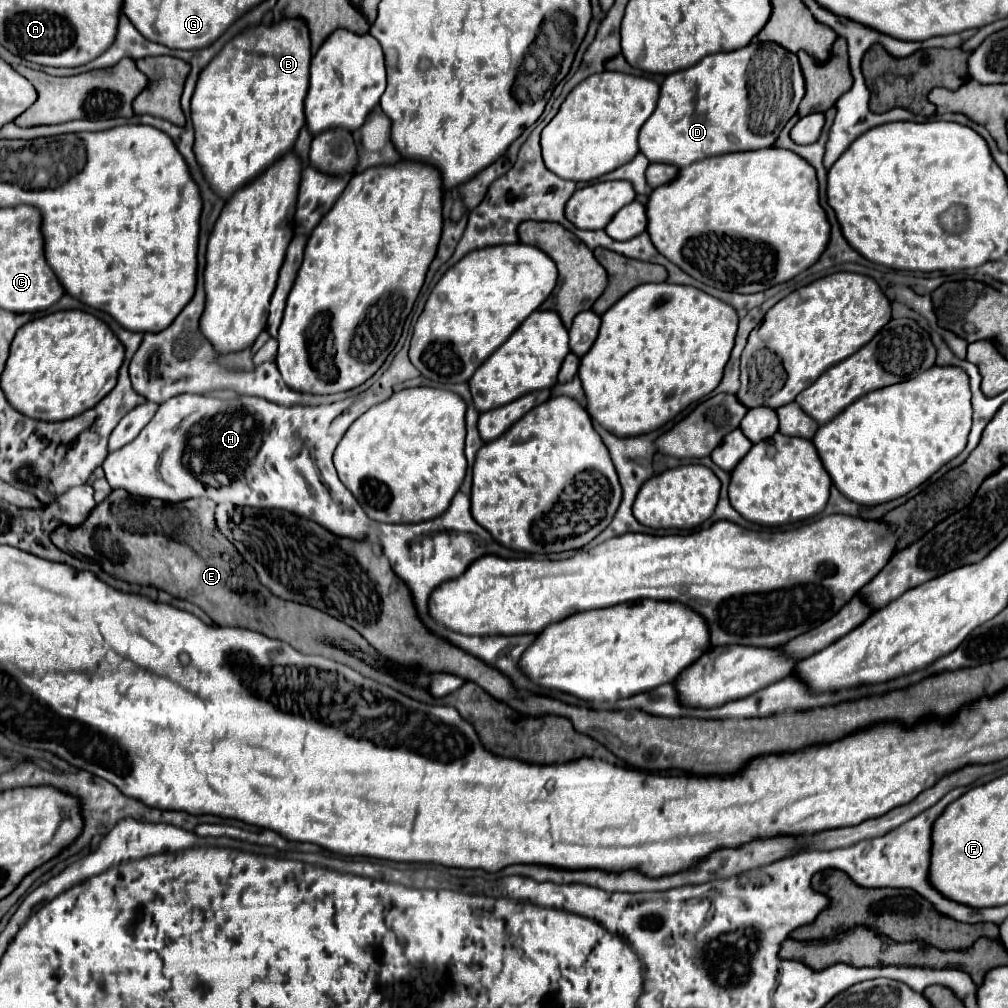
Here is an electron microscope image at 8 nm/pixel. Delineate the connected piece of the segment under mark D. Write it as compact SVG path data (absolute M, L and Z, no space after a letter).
M752 43L730 53L708 55L694 67L665 77L656 111L640 129L640 153L644 153L650 163L670 163L682 169L712 155L772 147L784 123L798 111L802 97L804 77L798 65L798 57L776 43L764 43L764 63L760 43Z

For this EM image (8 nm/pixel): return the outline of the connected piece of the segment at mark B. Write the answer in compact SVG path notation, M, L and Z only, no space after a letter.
M282 19L274 25L250 25L246 27L246 31L240 31L234 39L230 39L222 51L202 69L198 83L196 83L196 91L192 97L192 123L194 123L194 131L196 131L196 141L194 141L194 153L198 163L202 165L202 173L208 179L208 183L212 185L212 189L216 193L220 193L222 197L230 197L236 189L240 189L242 185L246 185L248 181L252 181L254 177L258 177L262 171L266 171L276 159L280 159L286 151L292 149L298 131L304 127L304 97L308 93L308 79L310 79L310 33L308 33L308 25L304 19Z

